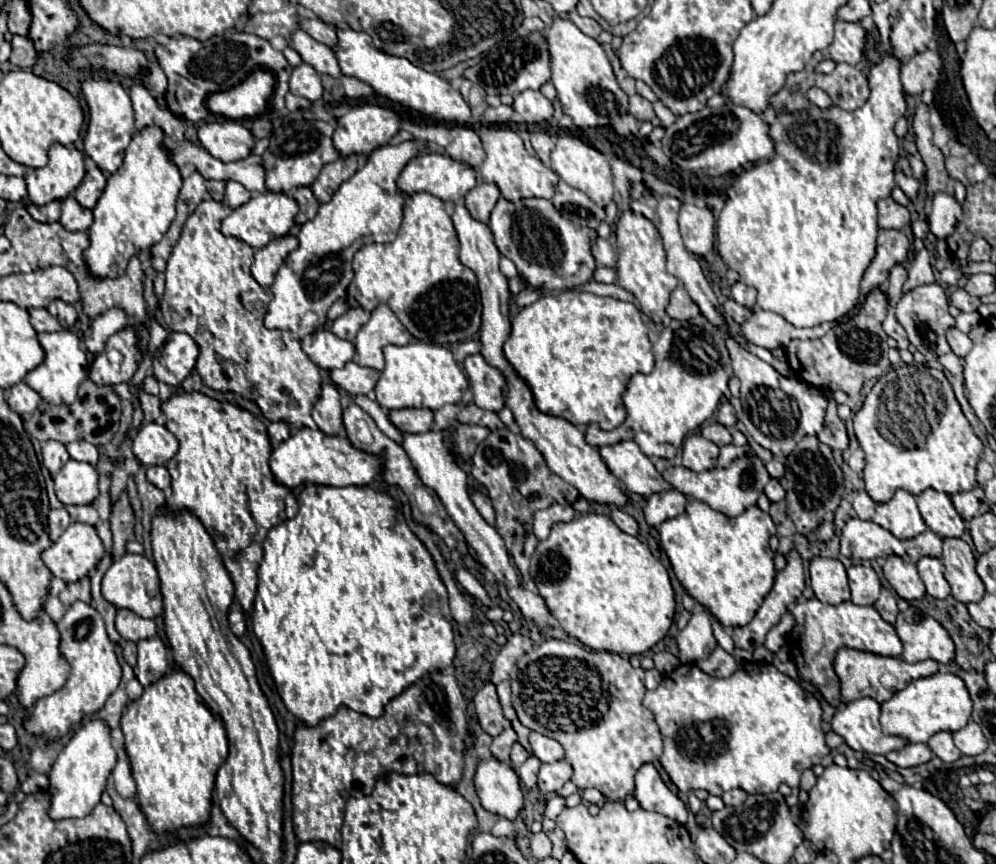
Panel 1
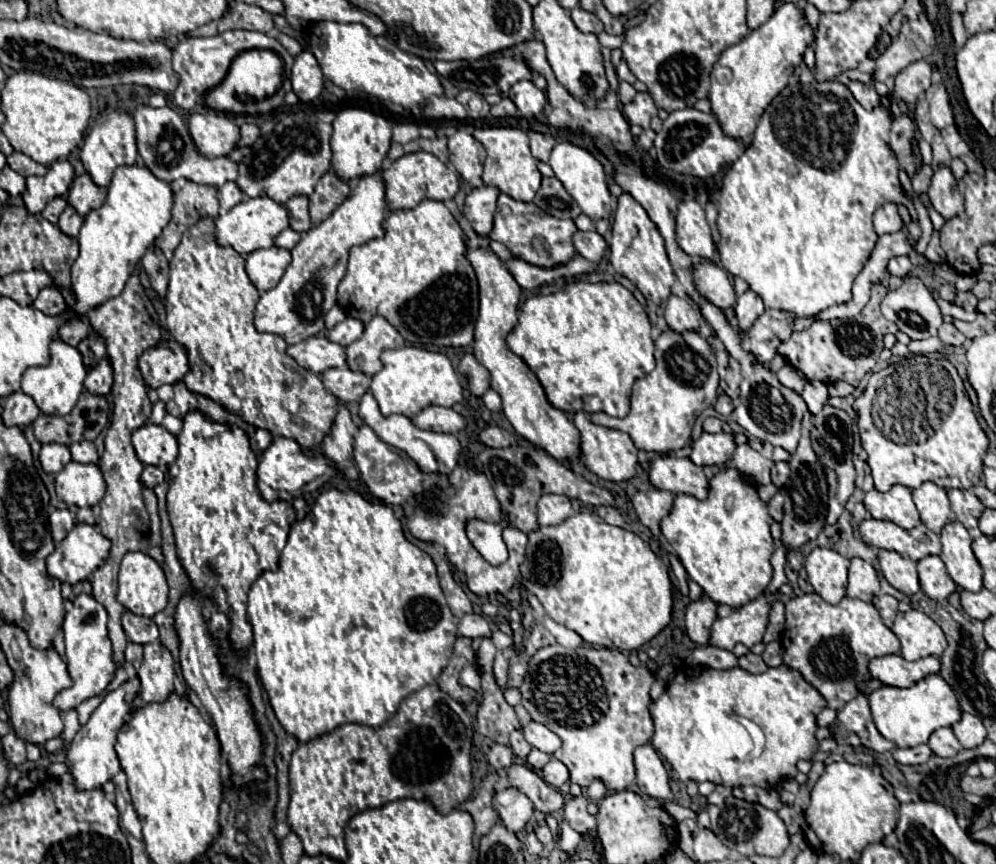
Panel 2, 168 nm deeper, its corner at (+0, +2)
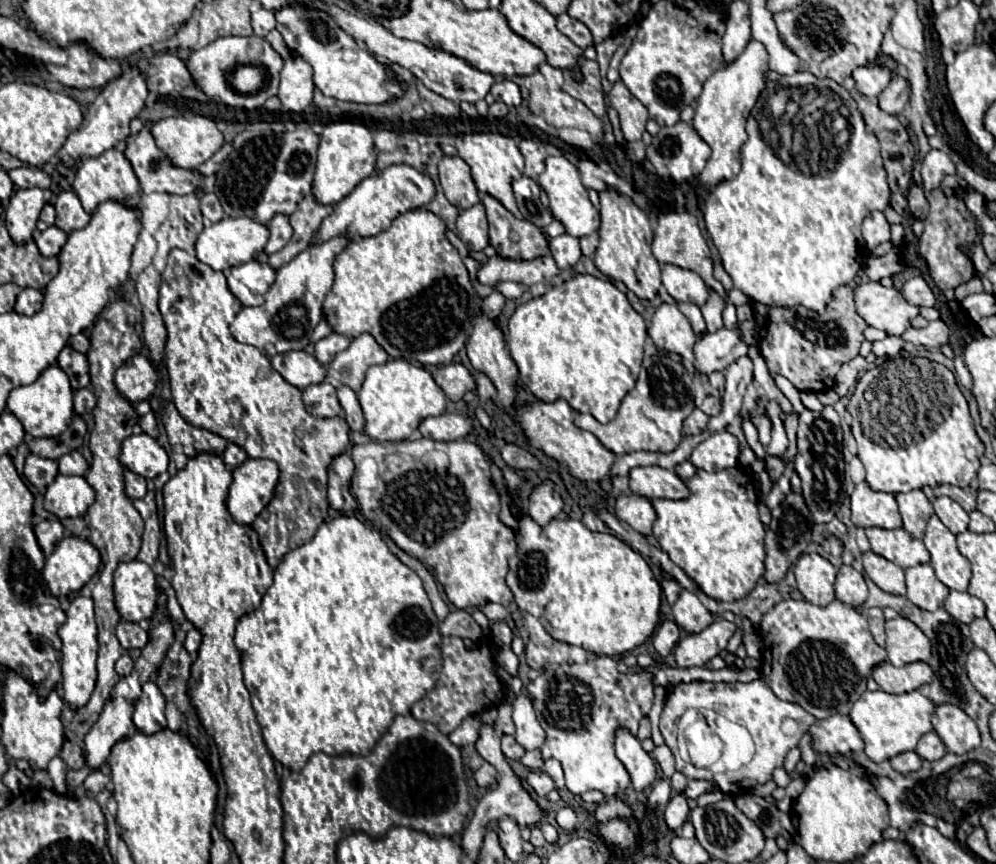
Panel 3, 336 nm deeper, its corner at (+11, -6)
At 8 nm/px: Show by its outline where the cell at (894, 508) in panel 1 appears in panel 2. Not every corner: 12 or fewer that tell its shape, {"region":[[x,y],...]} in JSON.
{"region":[[910,488],[870,490],[864,506],[872,518],[906,530],[920,524]]}

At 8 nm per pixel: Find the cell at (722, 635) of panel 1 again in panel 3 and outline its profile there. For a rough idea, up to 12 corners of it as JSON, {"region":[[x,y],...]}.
{"region":[[637,494],[615,502],[619,520],[643,536],[651,534],[655,510]]}

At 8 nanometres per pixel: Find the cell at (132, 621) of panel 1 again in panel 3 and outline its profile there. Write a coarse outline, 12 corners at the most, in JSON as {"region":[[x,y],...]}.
{"region":[[119,622],[117,638],[125,650],[143,648],[147,632],[139,624]]}

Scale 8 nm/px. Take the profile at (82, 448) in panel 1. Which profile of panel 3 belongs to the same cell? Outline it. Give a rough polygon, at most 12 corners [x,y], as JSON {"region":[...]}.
{"region":[[77,450],[57,460],[59,474],[85,476],[89,464]]}

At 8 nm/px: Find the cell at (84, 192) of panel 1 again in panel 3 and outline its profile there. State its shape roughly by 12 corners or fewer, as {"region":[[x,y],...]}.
{"region":[[61,192],[55,202],[55,226],[73,232],[89,224],[75,192]]}

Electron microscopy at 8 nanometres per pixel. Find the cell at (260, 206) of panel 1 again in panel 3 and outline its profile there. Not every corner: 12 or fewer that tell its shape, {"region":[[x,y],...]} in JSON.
{"region":[[247,216],[209,224],[195,244],[217,272],[257,260],[269,230]]}

